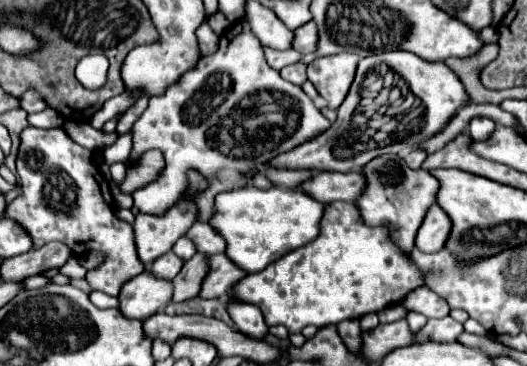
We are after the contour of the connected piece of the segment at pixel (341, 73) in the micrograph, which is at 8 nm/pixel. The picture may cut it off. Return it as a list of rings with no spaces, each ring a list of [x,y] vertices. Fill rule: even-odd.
[[[338,53],[330,57],[314,59],[308,65],[308,79],[326,99],[330,109],[338,109],[350,89],[360,57],[354,53]]]

